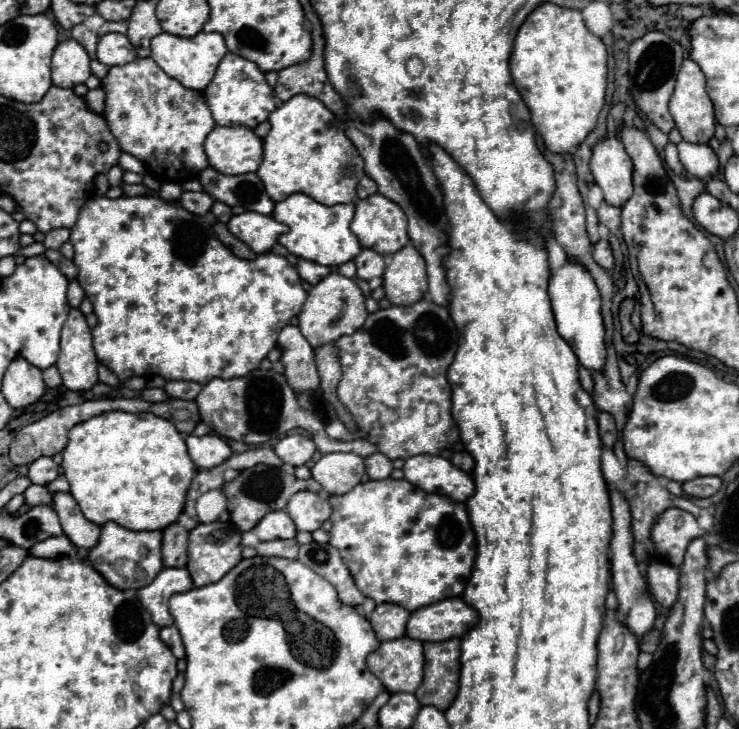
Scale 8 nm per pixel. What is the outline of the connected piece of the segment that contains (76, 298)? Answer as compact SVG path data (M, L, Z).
M72 280L70 286L68 286L68 304L72 308L78 308L82 300L84 300L84 290L80 288L80 284L76 280Z

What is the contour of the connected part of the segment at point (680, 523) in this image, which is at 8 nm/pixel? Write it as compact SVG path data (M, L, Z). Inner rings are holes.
M668 508L652 526L654 558L672 566L680 566L690 540L702 536L696 518L680 508Z

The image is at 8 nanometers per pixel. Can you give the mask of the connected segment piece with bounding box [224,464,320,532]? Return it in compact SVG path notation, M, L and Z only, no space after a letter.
M258 464L254 468L248 468L248 470L242 470L238 474L236 480L232 480L230 484L224 486L224 494L228 498L228 512L232 516L232 522L242 530L252 530L258 520L262 516L266 516L268 512L274 512L274 510L284 510L288 500L300 492L300 490L314 490L318 492L320 490L320 484L316 484L316 480L308 478L308 480L298 480L294 474L288 474L288 472L282 472L278 468L272 468L272 466L264 466L264 464Z

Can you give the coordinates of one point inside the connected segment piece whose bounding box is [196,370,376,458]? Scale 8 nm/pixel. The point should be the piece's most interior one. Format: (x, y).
(254, 409)

